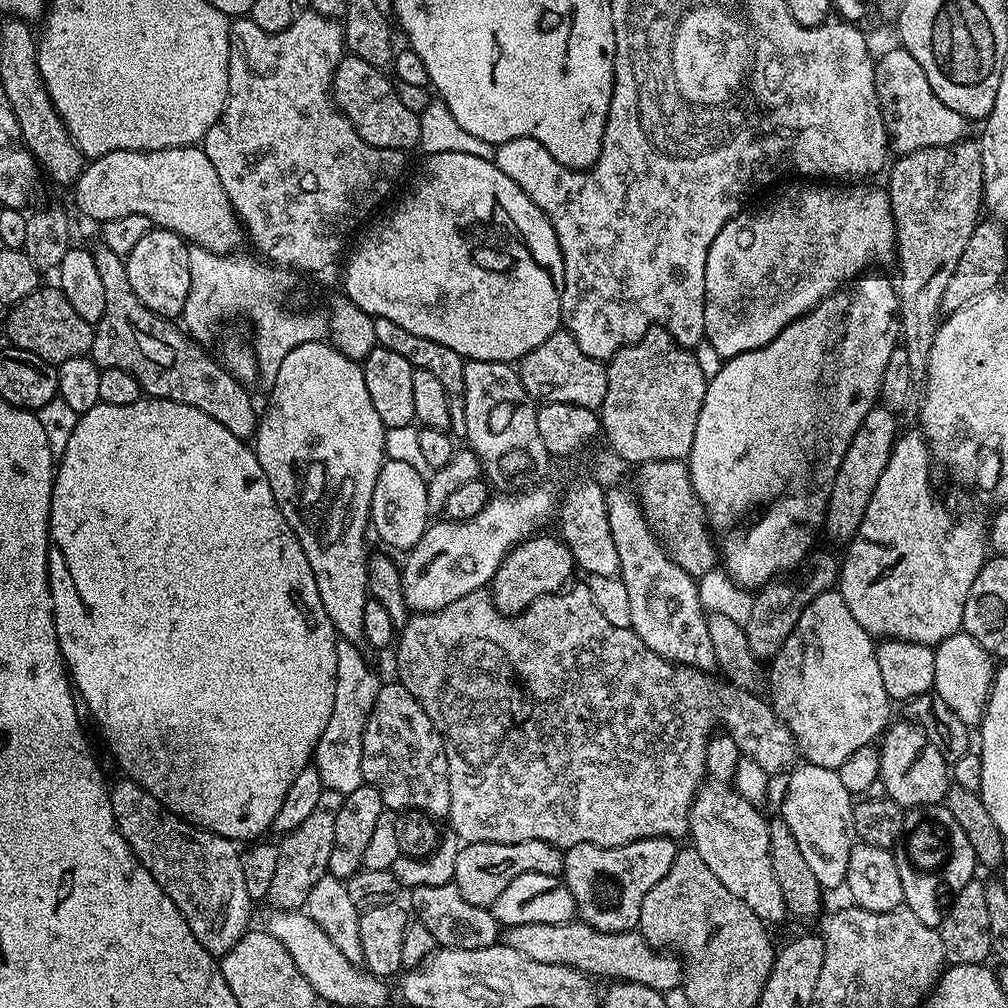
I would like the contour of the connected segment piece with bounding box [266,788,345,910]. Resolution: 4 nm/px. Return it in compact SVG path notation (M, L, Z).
M325 788L322 798L318 798L318 806L310 813L310 818L302 822L294 831L283 837L278 844L278 866L274 869L274 878L270 882L270 890L266 897L273 909L303 909L310 890L314 890L314 882L328 875L328 859L334 846L334 818L338 818L338 810L342 810L345 795L338 790Z

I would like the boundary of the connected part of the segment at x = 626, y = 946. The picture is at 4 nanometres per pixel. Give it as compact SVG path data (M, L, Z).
M530 922L526 926L514 926L507 929L506 942L514 950L526 954L526 958L534 958L534 962L564 964L567 968L577 968L578 971L592 978L597 978L596 976L612 976L608 978L619 978L621 981L633 980L635 984L645 984L665 994L671 994L675 988L677 991L681 987L685 974L679 955L649 944L636 930L631 932L603 932L602 930L594 930L583 922L569 922L567 924Z

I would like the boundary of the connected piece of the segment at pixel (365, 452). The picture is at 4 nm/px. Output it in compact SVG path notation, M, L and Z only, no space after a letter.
M320 338L307 340L302 346L294 346L286 358L282 358L282 366L278 366L278 378L270 386L272 397L268 400L268 409L263 409L256 426L254 451L262 466L262 474L266 474L266 482L270 482L270 490L274 490L274 498L278 502L278 510L282 510L282 518L294 530L302 550L306 554L306 562L310 562L310 570L314 570L314 582L318 582L320 596L332 596L332 604L336 604L336 612L366 611L368 595L368 556L364 552L364 535L370 532L370 517L372 515L372 495L374 482L378 482L380 467L384 465L384 434L385 427L382 418L378 418L378 410L374 410L374 402L370 402L370 393L366 391L366 378L363 367L357 361L351 360L346 354L339 352L331 343Z

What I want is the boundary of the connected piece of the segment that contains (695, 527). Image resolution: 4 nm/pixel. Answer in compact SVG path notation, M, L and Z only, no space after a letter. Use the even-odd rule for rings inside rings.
M683 460L646 462L639 465L635 472L634 495L640 501L644 521L651 526L666 554L682 566L686 574L699 578L711 572L718 564L718 548L704 518L702 502L698 494L694 494L687 463Z

